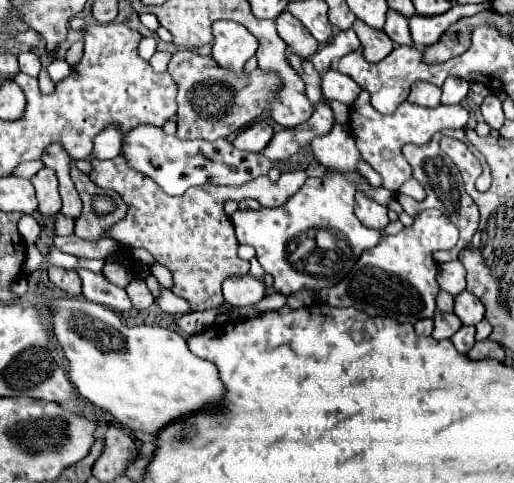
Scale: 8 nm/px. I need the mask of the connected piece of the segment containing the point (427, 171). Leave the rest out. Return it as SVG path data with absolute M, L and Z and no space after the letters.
M464 130L438 132L438 134L430 140L430 144L426 144L424 148L414 146L414 144L406 144L406 146L402 148L402 154L404 154L404 158L408 160L408 164L412 166L414 178L424 186L426 198L424 198L422 202L416 202L416 200L412 200L410 196L402 196L402 194L396 196L396 200L402 204L404 212L408 212L408 214L418 214L418 212L424 210L424 208L438 208L440 212L444 212L444 214L452 220L452 224L458 226L458 230L460 230L460 240L458 240L458 244L456 244L452 250L434 252L434 260L436 260L438 264L456 260L456 258L458 258L458 252L460 252L462 248L466 248L466 246L472 242L472 236L474 236L474 232L476 232L476 228L478 228L478 206L476 206L476 204L472 202L472 198L466 194L464 184L462 184L462 180L460 180L460 172L456 170L456 166L454 166L454 164L448 160L448 156L444 156L444 152L440 150L440 138L442 138L442 136L458 138L458 140L462 140L464 144L470 146L470 142L468 142Z

